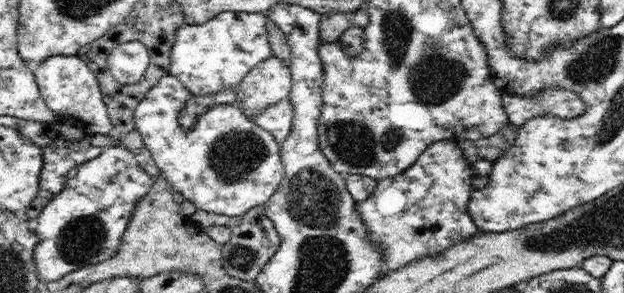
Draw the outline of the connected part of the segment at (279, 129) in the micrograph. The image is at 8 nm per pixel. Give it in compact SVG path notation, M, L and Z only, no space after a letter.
M280 101L279 103L270 105L268 108L265 108L265 111L261 114L255 116L255 123L268 131L279 145L283 145L285 140L290 136L292 132L292 120L293 120L293 106L288 101Z

